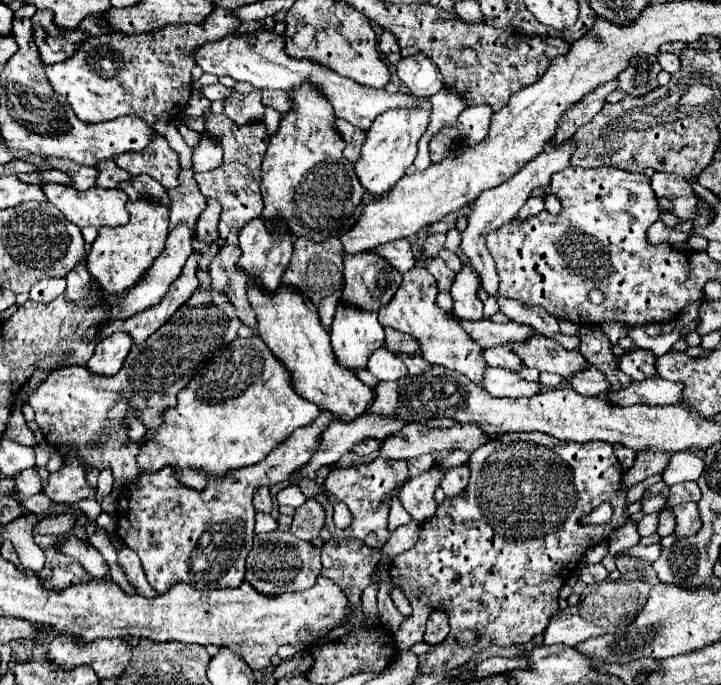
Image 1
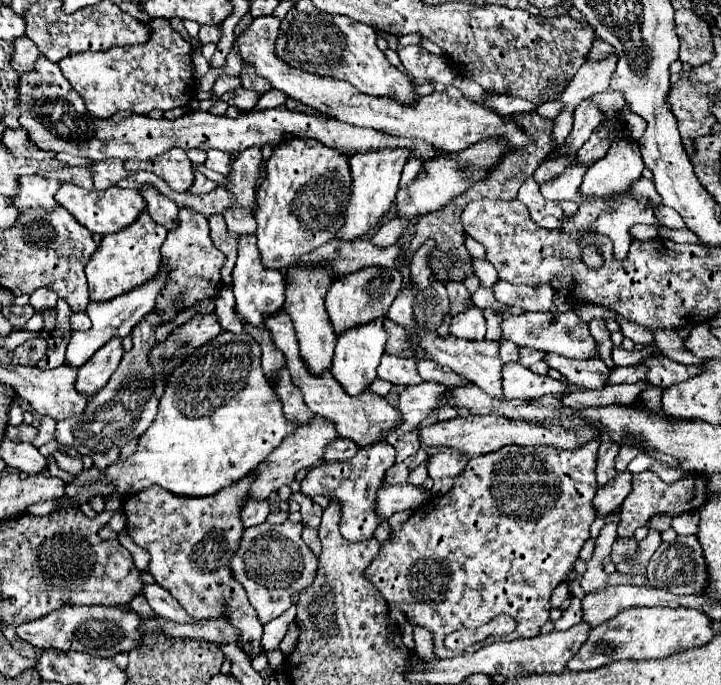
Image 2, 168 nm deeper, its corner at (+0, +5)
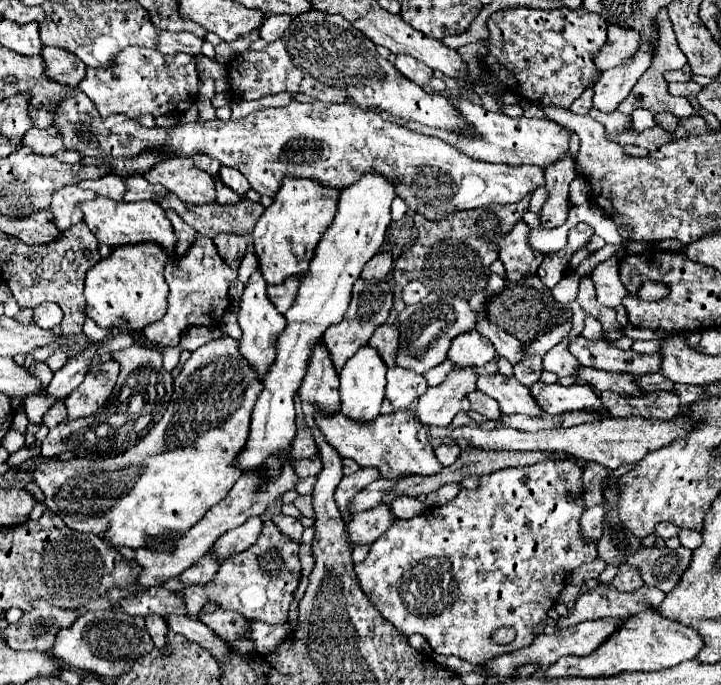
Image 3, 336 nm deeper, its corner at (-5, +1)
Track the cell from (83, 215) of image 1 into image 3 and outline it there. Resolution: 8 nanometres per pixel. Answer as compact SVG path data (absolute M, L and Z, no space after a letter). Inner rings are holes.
M96 197L94 201L82 201L78 205L84 213L84 221L90 227L90 231L96 235L100 243L106 243L110 247L128 245L128 243L142 243L142 241L156 241L162 245L168 253L174 253L174 231L164 215L164 209L156 205L154 201L138 201L138 203L126 203L126 201L112 201L106 197Z

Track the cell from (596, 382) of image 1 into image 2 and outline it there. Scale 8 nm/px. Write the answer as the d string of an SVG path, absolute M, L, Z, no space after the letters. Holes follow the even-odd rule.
M641 361L637 365L627 365L627 367L615 367L611 369L611 375L609 375L609 383L639 383L639 381L645 381L645 375L647 375L647 365Z

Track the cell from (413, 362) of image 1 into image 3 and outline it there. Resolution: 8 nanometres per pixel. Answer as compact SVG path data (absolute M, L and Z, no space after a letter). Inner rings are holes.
M474 391L474 393L470 393L468 399L472 401L470 411L476 411L476 413L488 417L488 419L498 419L500 409L498 409L498 403L492 397L486 397L482 391Z

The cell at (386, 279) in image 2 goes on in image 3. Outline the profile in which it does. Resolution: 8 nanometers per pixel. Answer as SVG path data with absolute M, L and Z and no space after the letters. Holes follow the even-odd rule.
M358 279L354 283L352 301L346 311L346 317L338 325L330 325L330 329L326 329L326 333L324 333L324 343L332 355L334 367L338 371L342 369L342 365L346 363L348 357L352 357L362 345L368 343L368 339L372 337L376 327L386 323L392 307L394 307L394 291L392 291L392 285L388 279L378 279L378 281Z

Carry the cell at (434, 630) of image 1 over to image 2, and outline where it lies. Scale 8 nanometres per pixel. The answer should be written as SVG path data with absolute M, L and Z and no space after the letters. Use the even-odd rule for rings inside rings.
M415 627L415 653L419 653L423 659L437 659L433 653L431 633L427 629Z

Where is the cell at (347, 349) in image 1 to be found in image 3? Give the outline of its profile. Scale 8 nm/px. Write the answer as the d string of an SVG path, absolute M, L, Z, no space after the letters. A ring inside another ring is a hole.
M364 345L346 361L346 365L340 371L340 399L342 399L342 413L354 421L370 421L380 413L380 405L384 399L384 387L386 387L386 363L378 359L378 351L370 349L370 345Z

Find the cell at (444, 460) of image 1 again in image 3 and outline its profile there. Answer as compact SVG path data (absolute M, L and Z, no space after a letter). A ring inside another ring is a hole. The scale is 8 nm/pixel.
M396 497L392 501L392 511L398 519L410 519L424 511L424 505L418 501L418 497Z

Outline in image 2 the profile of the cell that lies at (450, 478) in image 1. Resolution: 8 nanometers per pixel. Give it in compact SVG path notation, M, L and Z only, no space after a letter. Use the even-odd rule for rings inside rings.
M439 449L437 453L433 453L429 457L427 471L429 471L431 479L457 477L465 469L467 461L469 461L469 457L457 449Z

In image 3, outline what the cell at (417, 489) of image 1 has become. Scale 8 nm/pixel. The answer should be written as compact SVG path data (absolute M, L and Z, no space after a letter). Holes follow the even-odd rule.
M378 503L374 509L366 509L362 513L354 513L348 525L348 539L356 545L372 545L386 529L394 523L394 513L390 513L390 505Z

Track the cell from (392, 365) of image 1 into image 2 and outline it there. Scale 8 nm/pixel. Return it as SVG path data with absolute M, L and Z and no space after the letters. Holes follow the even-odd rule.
M387 353L381 357L381 363L377 367L377 375L383 381L389 381L395 387L409 387L419 385L423 379L417 373L417 365L413 359L401 359L401 357L389 357Z

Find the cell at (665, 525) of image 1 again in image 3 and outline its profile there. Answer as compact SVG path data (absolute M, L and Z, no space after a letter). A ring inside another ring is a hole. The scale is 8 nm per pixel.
M622 565L618 569L618 575L614 577L614 581L610 585L620 589L620 591L634 591L634 589L642 587L644 581L642 581L642 575L632 565Z

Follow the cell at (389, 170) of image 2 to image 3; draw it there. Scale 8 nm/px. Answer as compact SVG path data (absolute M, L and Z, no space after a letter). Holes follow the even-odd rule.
M364 173L354 185L346 187L340 193L336 217L316 247L308 275L300 285L296 303L284 313L288 325L278 337L276 361L262 377L264 391L256 399L252 411L250 437L244 451L236 459L238 467L242 467L244 471L268 467L268 473L278 473L282 457L286 455L286 451L290 451L290 441L296 433L294 393L298 391L306 375L310 349L324 335L328 325L342 321L350 303L354 281L360 277L366 261L370 261L384 243L384 235L390 225L390 205L394 197L394 183L386 181L386 177L382 177L380 173Z

